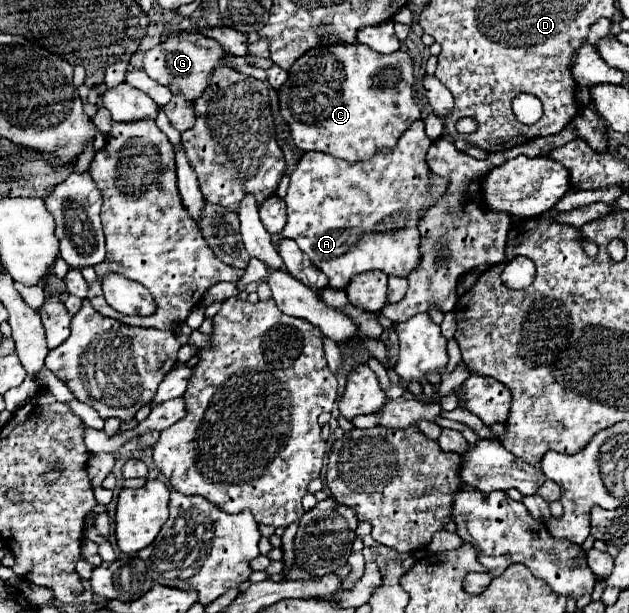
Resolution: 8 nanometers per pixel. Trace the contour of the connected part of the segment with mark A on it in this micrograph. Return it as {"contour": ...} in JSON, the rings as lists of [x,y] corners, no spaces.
{"contour":[[[423,119],[415,121],[397,141],[393,149],[377,151],[369,161],[349,163],[345,159],[335,159],[327,153],[305,153],[291,173],[287,203],[287,227],[283,237],[293,239],[303,253],[321,269],[333,289],[345,289],[353,275],[363,271],[379,269],[385,275],[407,278],[419,263],[419,219],[425,211],[447,191],[449,181],[433,177],[427,165],[427,151],[431,139],[423,131]]]}

